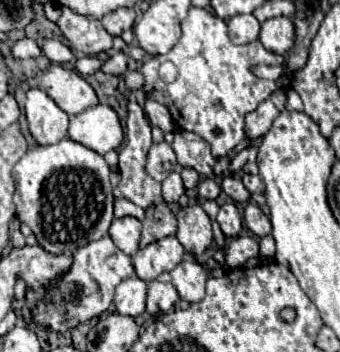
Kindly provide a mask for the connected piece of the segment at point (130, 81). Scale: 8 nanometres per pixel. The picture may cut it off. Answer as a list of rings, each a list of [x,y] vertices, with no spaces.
[[[128,71],[126,73],[126,87],[128,91],[138,91],[144,87],[144,75],[140,71]]]

